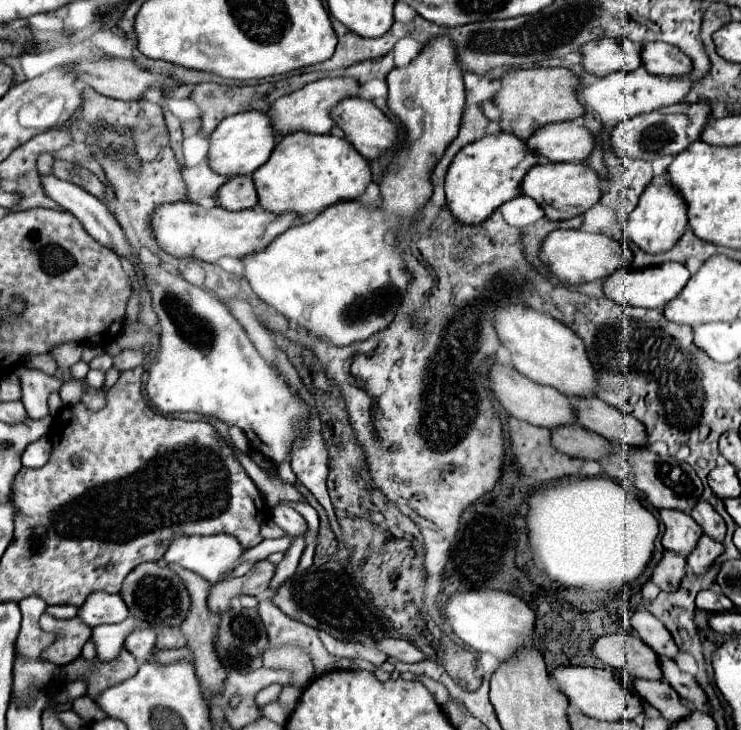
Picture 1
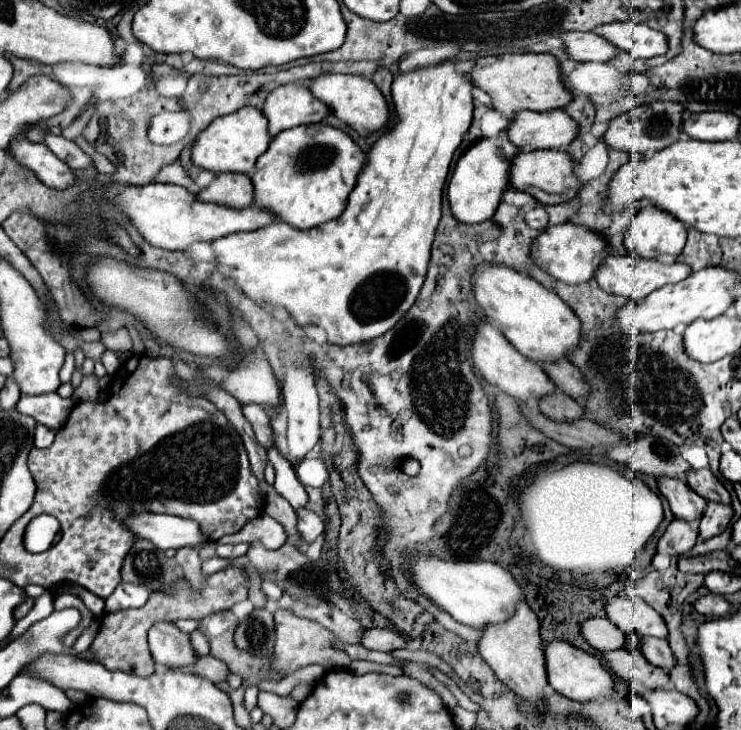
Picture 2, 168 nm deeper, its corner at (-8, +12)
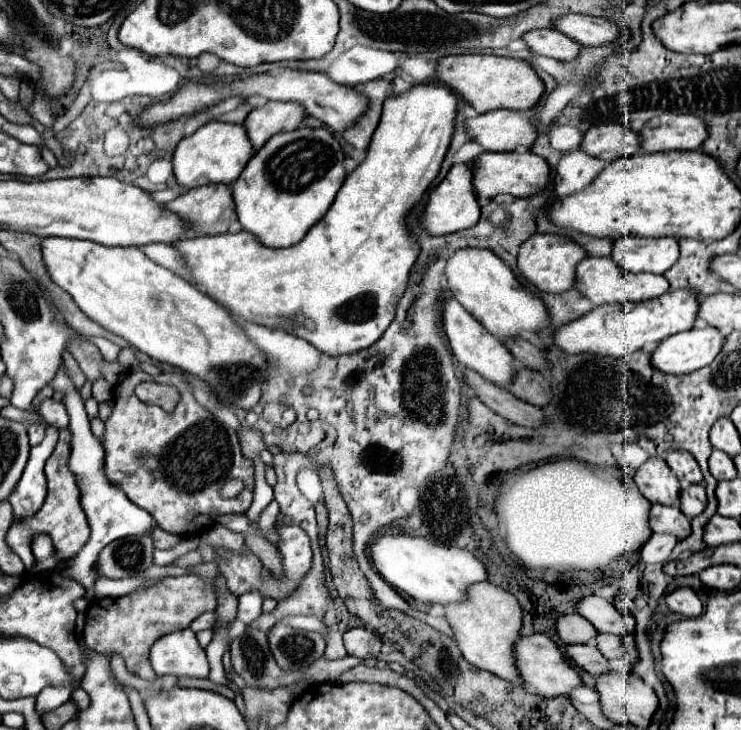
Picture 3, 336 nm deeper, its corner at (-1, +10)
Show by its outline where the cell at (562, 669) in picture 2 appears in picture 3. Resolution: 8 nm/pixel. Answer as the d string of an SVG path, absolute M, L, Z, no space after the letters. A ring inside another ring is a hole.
M533 634L521 638L515 646L515 654L517 654L517 668L523 678L523 684L527 684L529 688L533 688L537 694L545 698L569 696L575 688L583 686L583 680L577 674L577 670L567 662L565 654L557 648L557 644L545 634Z

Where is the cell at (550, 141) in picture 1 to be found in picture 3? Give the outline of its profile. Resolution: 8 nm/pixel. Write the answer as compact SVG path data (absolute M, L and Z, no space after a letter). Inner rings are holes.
M493 110L467 120L467 130L485 150L513 152L517 148L531 148L537 126L527 114L515 110Z

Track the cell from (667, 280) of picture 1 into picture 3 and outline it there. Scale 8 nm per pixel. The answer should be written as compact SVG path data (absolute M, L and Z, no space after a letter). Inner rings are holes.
M587 256L583 258L583 262L577 266L577 280L575 280L575 288L589 298L595 306L599 304L613 304L613 302L641 302L641 300L651 300L657 298L661 294L665 294L669 290L669 282L663 274L625 274L623 270L619 270L619 266L615 266L613 258L595 258L595 256Z

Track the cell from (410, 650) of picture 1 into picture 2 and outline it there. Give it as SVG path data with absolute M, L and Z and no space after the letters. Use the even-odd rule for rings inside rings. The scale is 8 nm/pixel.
M370 628L370 630L364 632L360 644L362 644L364 648L368 648L368 650L392 652L392 650L404 648L404 646L406 646L406 640L404 640L398 632L388 630L388 628Z

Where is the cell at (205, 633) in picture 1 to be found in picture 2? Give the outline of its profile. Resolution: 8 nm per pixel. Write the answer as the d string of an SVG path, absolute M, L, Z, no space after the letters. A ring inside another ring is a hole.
M178 548L176 550L176 562L180 564L180 568L184 570L184 578L190 580L190 584L202 584L202 580L206 578L200 570L202 566L202 560L198 556L198 550L196 548Z

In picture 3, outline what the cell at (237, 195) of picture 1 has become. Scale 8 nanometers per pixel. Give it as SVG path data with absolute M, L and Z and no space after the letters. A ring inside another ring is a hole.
M207 184L187 190L165 208L189 222L191 230L201 234L223 234L237 218L231 188L225 184Z

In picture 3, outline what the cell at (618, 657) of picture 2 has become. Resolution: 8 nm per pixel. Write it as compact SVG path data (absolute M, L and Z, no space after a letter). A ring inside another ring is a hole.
M575 644L566 646L565 655L574 664L583 670L587 670L593 676L605 674L609 670L609 662L599 654L599 648L595 644Z

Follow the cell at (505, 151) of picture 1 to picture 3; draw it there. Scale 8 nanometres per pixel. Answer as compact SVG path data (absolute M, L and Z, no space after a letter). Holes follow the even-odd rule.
M455 164L443 182L429 194L429 204L421 216L421 222L429 234L453 234L467 230L479 220L479 204L475 194L471 194L471 164Z

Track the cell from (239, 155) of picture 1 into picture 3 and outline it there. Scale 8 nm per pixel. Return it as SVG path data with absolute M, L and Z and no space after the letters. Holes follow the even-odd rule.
M209 122L203 124L191 136L185 136L173 154L173 174L177 182L185 188L197 188L205 184L231 184L239 178L243 166L253 156L255 148L249 142L247 130L243 124L229 124L229 122Z

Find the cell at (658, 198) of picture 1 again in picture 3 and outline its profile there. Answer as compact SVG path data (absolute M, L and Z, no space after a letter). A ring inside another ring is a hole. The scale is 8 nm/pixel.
M623 236L615 242L613 260L627 272L653 272L663 274L679 258L679 240L671 236L663 238L641 238Z

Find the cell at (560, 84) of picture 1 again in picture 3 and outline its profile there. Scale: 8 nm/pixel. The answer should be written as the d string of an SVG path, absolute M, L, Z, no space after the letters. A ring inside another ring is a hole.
M461 54L445 56L437 62L437 78L459 92L479 114L511 108L511 110L531 110L541 100L545 86L533 66L525 60L505 58L505 56L481 56L481 54Z

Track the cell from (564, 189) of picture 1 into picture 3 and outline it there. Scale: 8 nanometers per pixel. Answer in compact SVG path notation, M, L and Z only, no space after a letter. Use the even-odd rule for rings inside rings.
M483 152L475 160L473 186L479 198L495 198L509 194L515 198L529 198L543 192L549 186L549 166L537 154L527 152Z

